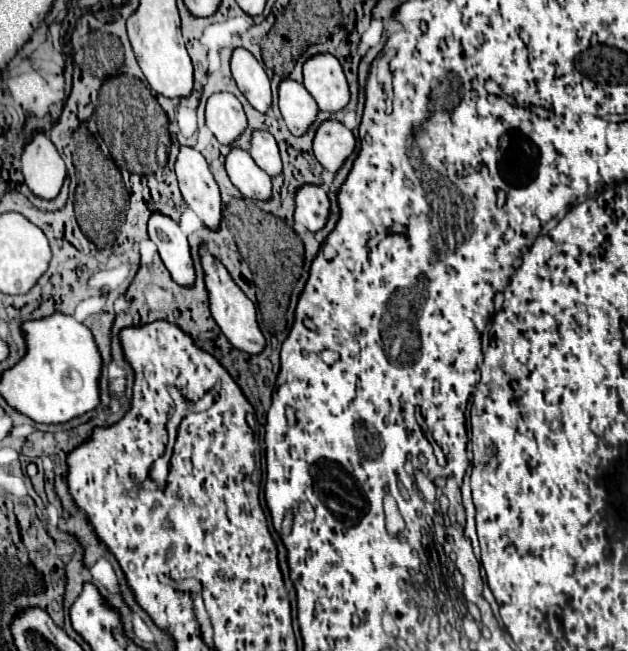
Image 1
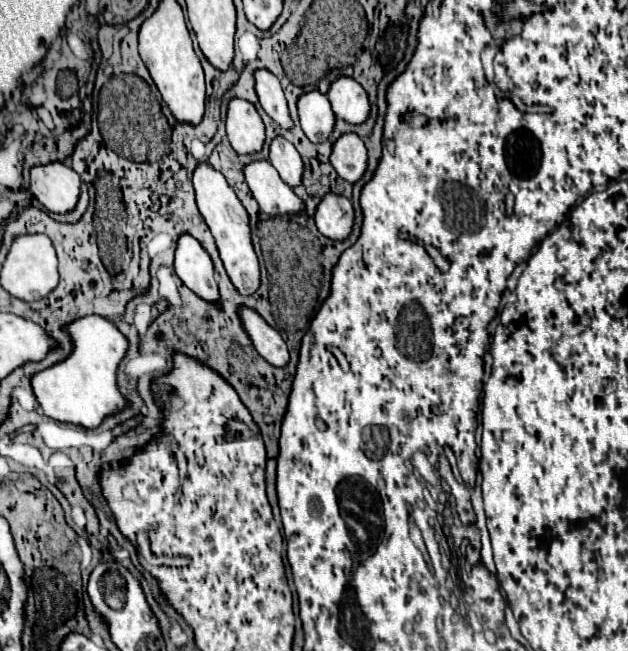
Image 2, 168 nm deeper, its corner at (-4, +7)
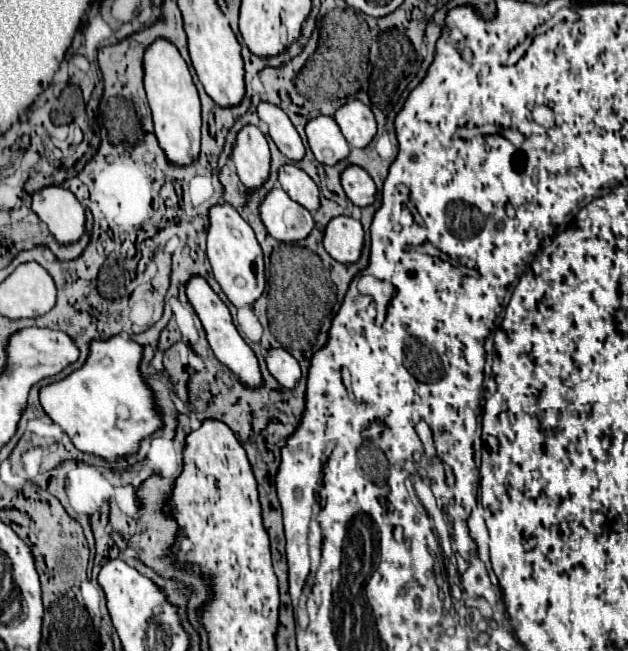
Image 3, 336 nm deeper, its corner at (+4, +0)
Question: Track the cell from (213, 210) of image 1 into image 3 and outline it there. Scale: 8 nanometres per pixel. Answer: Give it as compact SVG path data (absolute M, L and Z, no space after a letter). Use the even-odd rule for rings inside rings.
M220 201L208 209L208 259L212 265L214 279L226 293L234 307L244 307L254 303L266 287L264 279L264 257L262 249L254 237L252 227L242 219L242 215L226 201Z

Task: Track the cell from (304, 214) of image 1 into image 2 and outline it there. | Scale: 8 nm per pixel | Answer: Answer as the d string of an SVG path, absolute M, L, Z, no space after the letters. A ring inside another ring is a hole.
M328 194L318 204L316 210L316 226L330 240L344 242L352 234L354 226L354 206L344 196Z

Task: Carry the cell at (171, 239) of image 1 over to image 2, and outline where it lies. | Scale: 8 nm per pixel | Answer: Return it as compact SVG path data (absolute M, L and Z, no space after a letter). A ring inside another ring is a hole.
M190 234L180 236L178 248L176 248L176 260L174 270L178 278L202 300L220 304L220 292L214 278L214 268L208 252L202 248L202 244L192 238Z

